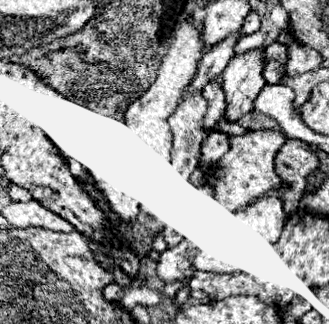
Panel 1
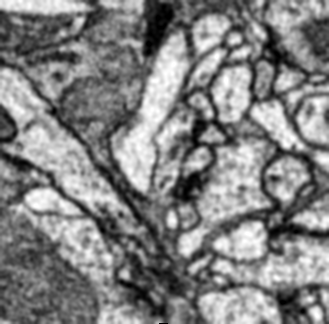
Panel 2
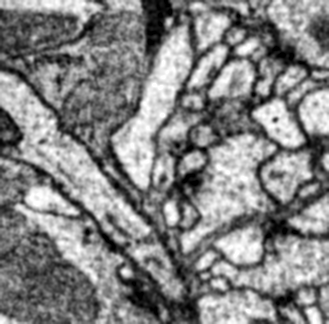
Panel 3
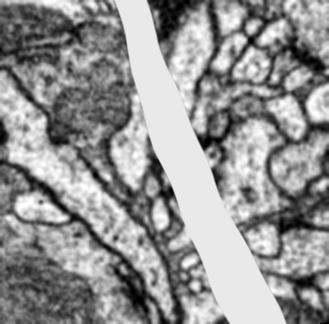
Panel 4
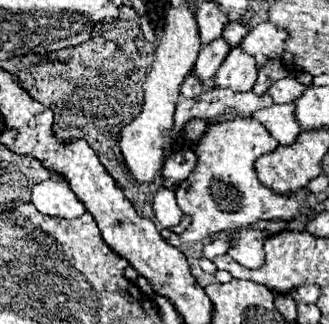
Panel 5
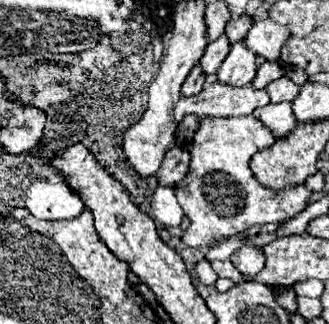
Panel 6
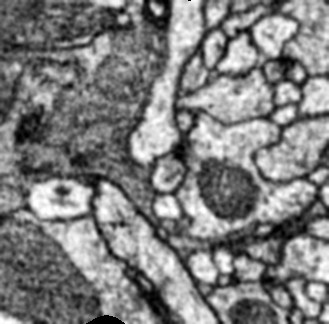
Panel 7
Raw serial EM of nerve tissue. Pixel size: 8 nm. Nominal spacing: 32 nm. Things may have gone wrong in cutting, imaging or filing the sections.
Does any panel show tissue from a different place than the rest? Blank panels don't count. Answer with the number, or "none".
none

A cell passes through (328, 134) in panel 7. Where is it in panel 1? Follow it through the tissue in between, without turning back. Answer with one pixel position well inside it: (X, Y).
(296, 158)

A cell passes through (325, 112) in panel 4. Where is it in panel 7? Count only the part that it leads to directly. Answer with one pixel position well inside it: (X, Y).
(321, 97)

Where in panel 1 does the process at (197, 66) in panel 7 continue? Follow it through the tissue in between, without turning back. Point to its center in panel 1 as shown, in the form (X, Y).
(216, 101)

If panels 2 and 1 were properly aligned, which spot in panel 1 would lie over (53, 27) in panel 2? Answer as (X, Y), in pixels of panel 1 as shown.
(58, 23)

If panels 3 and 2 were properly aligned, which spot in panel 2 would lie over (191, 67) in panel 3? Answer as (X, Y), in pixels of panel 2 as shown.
(193, 65)

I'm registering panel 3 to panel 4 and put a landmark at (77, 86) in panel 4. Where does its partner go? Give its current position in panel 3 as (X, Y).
(87, 82)

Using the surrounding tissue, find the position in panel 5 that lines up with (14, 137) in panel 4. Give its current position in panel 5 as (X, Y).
(22, 131)

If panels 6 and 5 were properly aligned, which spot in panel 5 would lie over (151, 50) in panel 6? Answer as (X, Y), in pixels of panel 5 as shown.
(145, 42)

